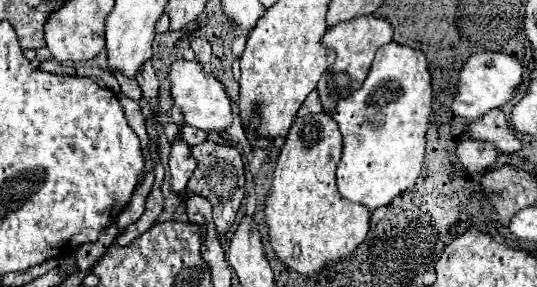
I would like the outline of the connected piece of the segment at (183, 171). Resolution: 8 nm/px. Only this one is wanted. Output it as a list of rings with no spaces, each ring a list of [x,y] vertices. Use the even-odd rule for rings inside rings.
[[[176,139],[172,143],[170,151],[170,181],[172,181],[172,191],[182,193],[186,189],[188,179],[192,177],[192,171],[196,169],[196,159],[190,153],[190,145],[184,143],[182,139]]]

